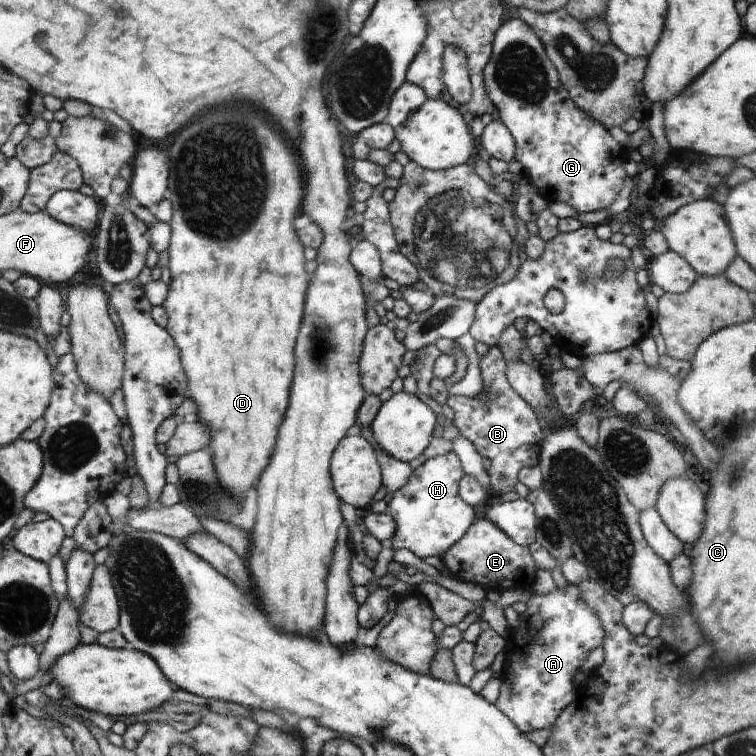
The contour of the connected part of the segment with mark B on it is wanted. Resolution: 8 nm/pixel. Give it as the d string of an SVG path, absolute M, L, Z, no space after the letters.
M490 346L484 356L479 356L483 389L488 396L488 404L478 400L478 396L450 394L448 406L454 410L454 426L459 434L474 445L474 448L484 457L490 458L491 467L488 476L491 480L492 492L497 495L514 490L518 482L518 472L524 466L539 464L540 447L543 441L543 428L538 425L537 414L532 410L531 403L515 391L508 382L506 374L506 357L498 346Z

